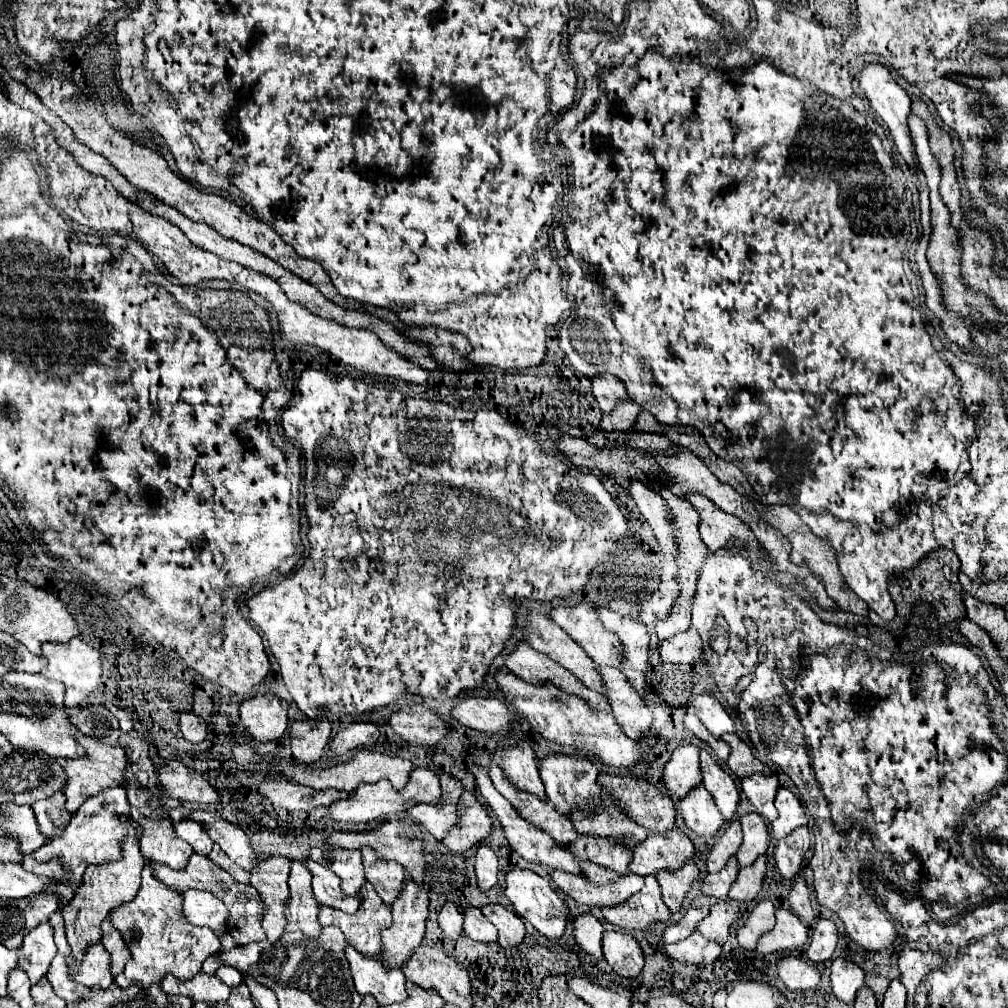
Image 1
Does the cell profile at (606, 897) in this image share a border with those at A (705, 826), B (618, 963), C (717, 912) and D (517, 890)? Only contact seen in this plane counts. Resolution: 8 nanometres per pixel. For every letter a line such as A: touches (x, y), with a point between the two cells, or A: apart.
A: apart
B: apart
C: apart
D: touches (552, 882)

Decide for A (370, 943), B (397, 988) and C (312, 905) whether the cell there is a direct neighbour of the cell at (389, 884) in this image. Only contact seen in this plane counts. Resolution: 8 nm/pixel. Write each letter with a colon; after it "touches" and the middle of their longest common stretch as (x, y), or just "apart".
A: touches (378, 894)
B: apart
C: apart

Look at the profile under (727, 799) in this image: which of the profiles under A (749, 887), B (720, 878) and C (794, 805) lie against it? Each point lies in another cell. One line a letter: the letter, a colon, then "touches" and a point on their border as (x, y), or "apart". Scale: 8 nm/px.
A: apart
B: apart
C: apart

